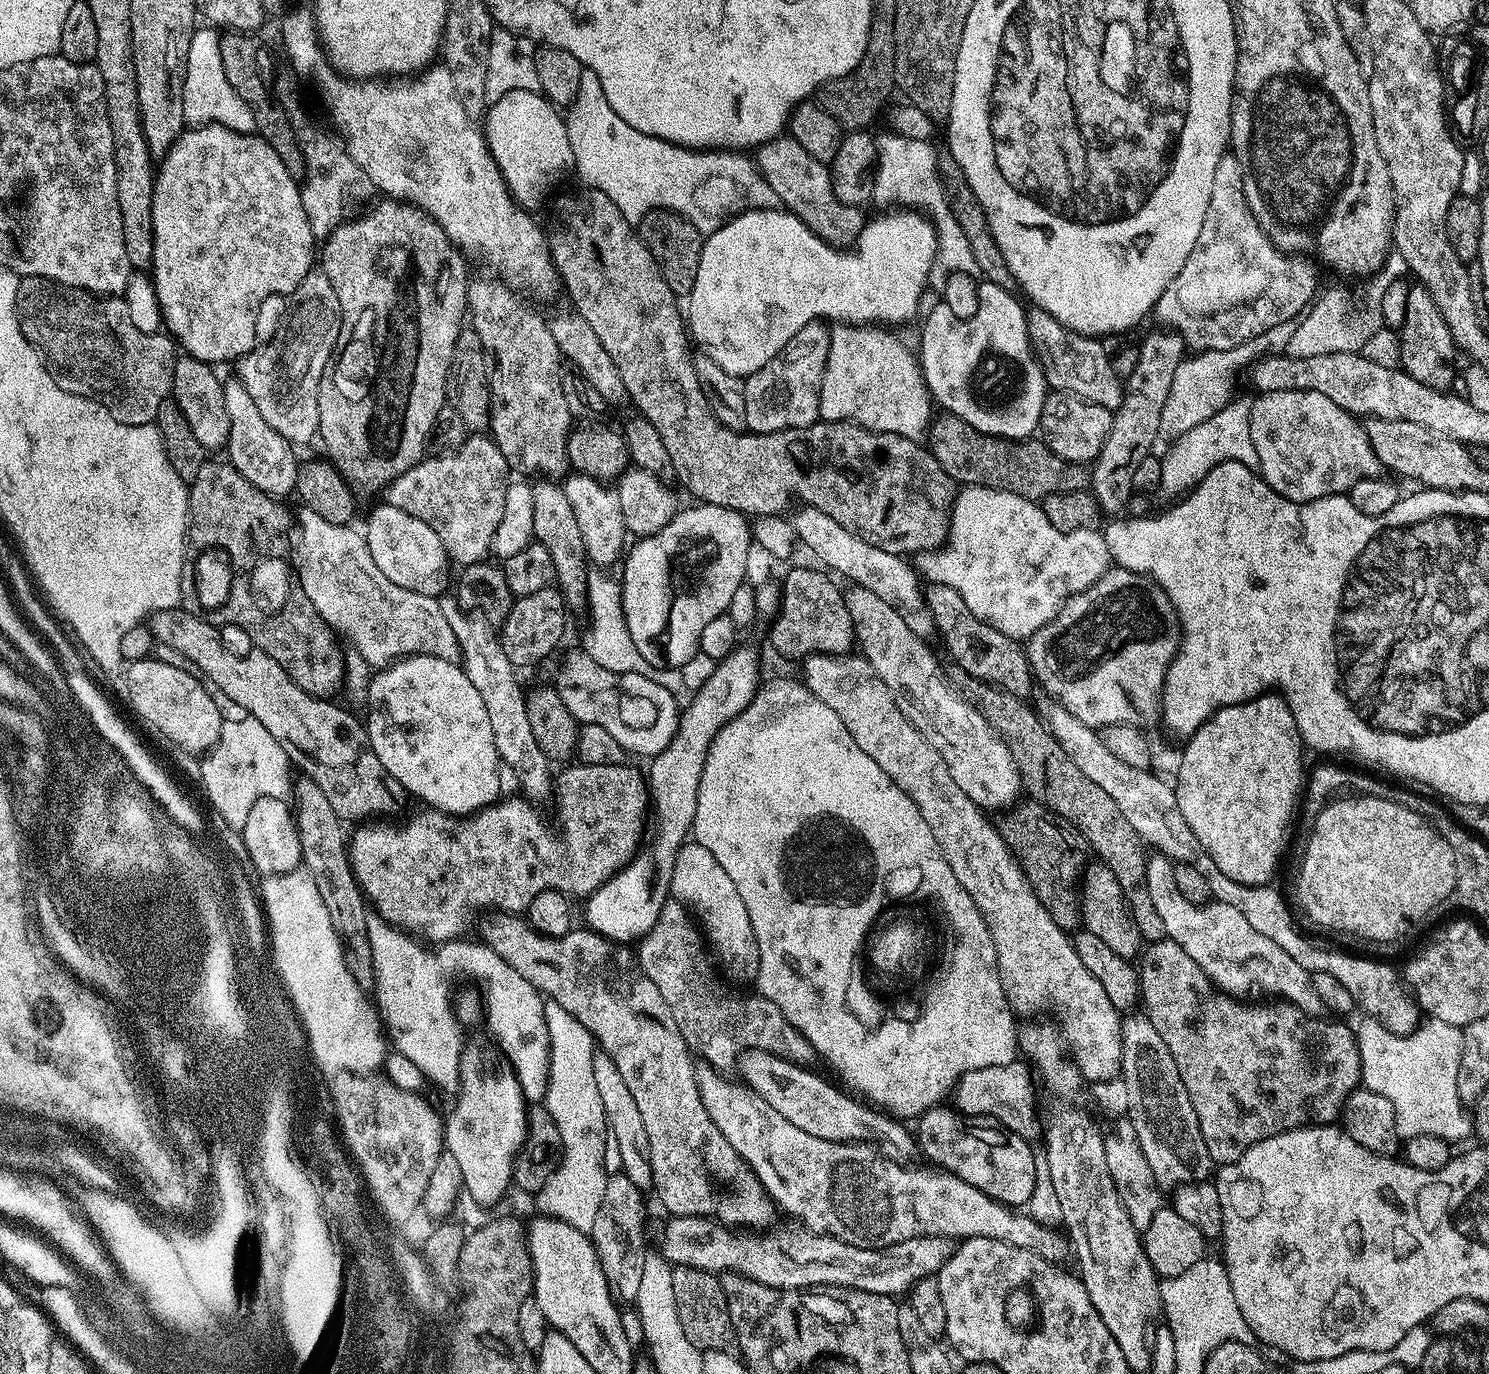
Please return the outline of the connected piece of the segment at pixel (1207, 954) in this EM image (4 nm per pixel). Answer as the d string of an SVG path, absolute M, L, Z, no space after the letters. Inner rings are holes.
M1159 852L1152 855L1145 861L1144 883L1155 910L1161 915L1165 937L1182 946L1216 988L1233 998L1244 998L1246 994L1281 996L1284 1004L1292 1004L1304 1012L1320 1014L1325 1011L1312 988L1309 973L1298 966L1286 950L1274 946L1271 939L1255 931L1247 919L1228 904L1215 900L1205 905L1187 901L1174 881L1173 861Z

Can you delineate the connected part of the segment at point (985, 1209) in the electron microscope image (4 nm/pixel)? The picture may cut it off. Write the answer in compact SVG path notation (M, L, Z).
M696 1068L696 1085L706 1114L748 1161L773 1201L783 1211L785 1208L809 1220L804 1222L821 1234L866 1248L929 1234L945 1238L981 1236L1028 1248L1053 1262L1060 1262L1064 1256L1065 1241L1060 1241L1055 1231L1028 1216L1022 1220L1012 1213L1015 1211L956 1176L904 1168L908 1166L888 1159L867 1143L843 1144L814 1138L814 1134L806 1134L806 1130L798 1130L794 1122L782 1118L747 1084L735 1084L712 1068Z

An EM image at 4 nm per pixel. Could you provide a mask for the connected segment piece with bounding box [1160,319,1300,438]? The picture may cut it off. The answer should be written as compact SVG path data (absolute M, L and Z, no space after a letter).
M1300 320L1278 322L1278 326L1270 326L1258 338L1250 338L1233 348L1226 350L1203 351L1196 354L1192 361L1182 362L1178 370L1174 370L1174 382L1170 382L1170 394L1166 394L1166 402L1162 406L1161 433L1175 438L1190 431L1194 426L1206 422L1206 418L1214 418L1218 410L1222 410L1234 398L1232 386L1240 371L1251 369L1252 365L1263 361L1265 356L1278 356L1287 350L1287 342L1298 329Z

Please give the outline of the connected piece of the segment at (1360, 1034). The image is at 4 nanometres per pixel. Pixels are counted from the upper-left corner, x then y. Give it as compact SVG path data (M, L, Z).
M1364 1018L1361 1021L1360 1028L1355 1029L1355 1034L1362 1062L1360 1074L1363 1087L1382 1094L1382 1098L1386 1098L1394 1106L1396 1129L1401 1138L1407 1141L1418 1134L1430 1134L1449 1142L1455 1142L1455 1140L1464 1140L1470 1136L1472 1122L1458 1094L1461 1029L1441 1020L1428 1018L1408 1035L1396 1036L1390 1029L1380 1025L1377 1020Z

